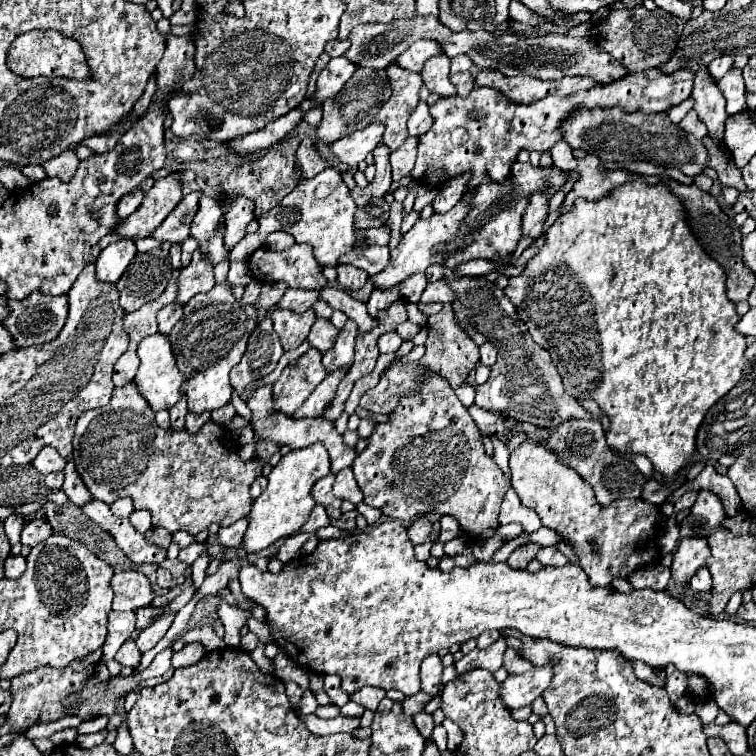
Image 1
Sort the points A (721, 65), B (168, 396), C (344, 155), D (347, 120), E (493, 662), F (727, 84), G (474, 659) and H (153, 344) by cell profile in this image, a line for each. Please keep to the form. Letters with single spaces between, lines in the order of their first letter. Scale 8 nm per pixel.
A
B H
C
D
E G
F

